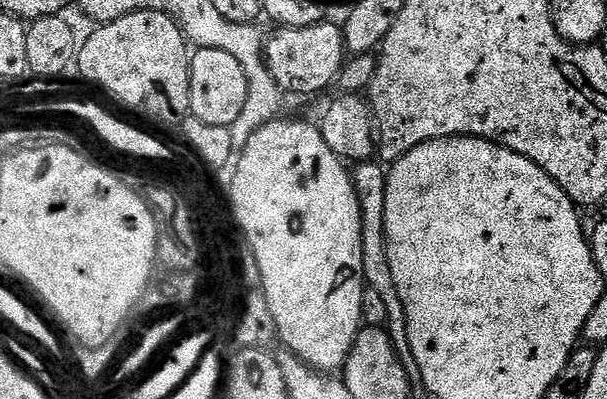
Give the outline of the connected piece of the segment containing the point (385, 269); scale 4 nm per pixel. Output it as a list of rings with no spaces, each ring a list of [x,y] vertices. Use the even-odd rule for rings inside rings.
[[[368,160],[356,163],[352,167],[353,187],[355,196],[359,200],[361,209],[361,223],[363,224],[363,272],[368,289],[379,292],[383,296],[383,304],[387,304],[387,329],[389,339],[405,365],[410,383],[420,383],[421,373],[413,359],[411,344],[407,340],[407,316],[403,308],[403,300],[399,300],[399,292],[395,288],[395,279],[391,276],[391,263],[387,261],[387,236],[385,235],[385,221],[387,220],[387,180],[389,175],[386,167],[380,161]]]

